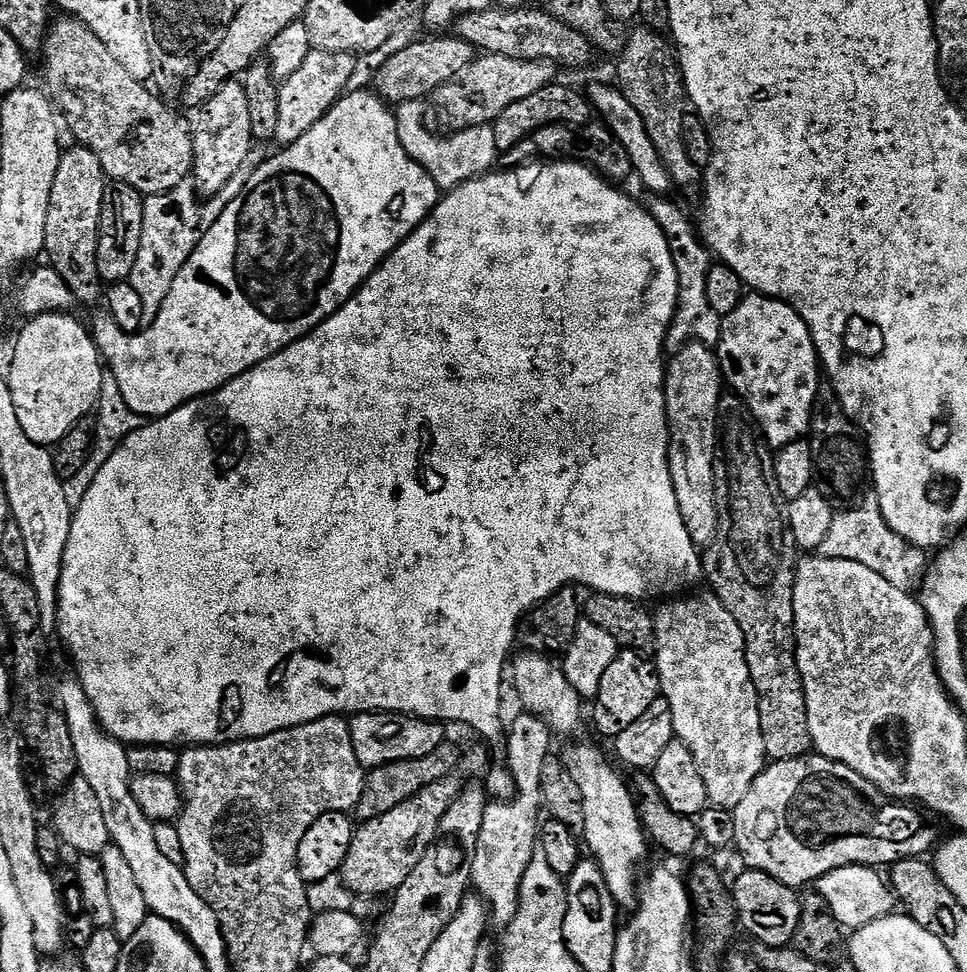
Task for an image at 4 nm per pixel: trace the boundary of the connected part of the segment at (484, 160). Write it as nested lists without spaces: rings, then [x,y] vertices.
[[[424,100],[414,102],[402,102],[395,109],[396,121],[398,122],[398,138],[402,138],[402,146],[410,158],[414,158],[434,178],[434,182],[442,190],[451,190],[466,181],[473,179],[489,167],[488,148],[495,145],[494,130],[492,125],[483,124],[467,128],[461,132],[444,134],[439,136],[432,132],[428,125],[428,108]]]

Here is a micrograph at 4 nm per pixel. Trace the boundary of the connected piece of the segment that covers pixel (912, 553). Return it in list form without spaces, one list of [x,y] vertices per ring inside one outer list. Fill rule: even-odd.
[[[879,510],[860,513],[837,511],[832,517],[830,534],[826,534],[819,551],[830,558],[862,562],[864,566],[870,566],[870,570],[874,570],[876,574],[882,574],[882,578],[894,582],[894,586],[909,590],[915,589],[919,580],[919,584],[921,583],[930,564],[929,553],[901,538],[884,520],[884,515]]]

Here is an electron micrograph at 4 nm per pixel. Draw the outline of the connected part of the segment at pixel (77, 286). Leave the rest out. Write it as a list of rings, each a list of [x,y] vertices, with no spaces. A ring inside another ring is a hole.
[[[75,146],[63,153],[61,155],[60,161],[58,162],[58,174],[54,174],[54,190],[50,194],[50,210],[46,214],[46,242],[44,243],[44,252],[47,255],[52,255],[52,260],[50,260],[51,267],[55,268],[56,272],[60,277],[63,278],[65,286],[71,290],[73,297],[77,301],[80,300],[84,304],[96,304],[101,303],[102,292],[100,296],[100,287],[102,287],[102,281],[100,279],[100,219],[104,217],[104,198],[108,194],[110,187],[110,181],[104,174],[104,167],[102,162],[98,158],[98,154],[92,152],[92,149],[83,146]]]

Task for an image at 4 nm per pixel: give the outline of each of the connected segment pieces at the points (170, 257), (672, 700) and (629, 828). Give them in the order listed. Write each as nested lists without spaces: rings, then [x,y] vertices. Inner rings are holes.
[[[187,180],[172,191],[149,196],[144,201],[142,246],[139,247],[138,260],[128,281],[142,298],[147,319],[155,319],[182,267],[201,244],[217,215],[227,207],[225,197],[211,197],[204,202],[206,204],[203,207],[195,195],[197,193],[193,183]]]
[[[706,592],[696,598],[680,599],[684,598],[662,605],[652,620],[655,635],[657,632],[661,643],[654,662],[661,693],[671,706],[676,736],[691,749],[698,762],[709,803],[713,807],[735,810],[768,764],[765,736],[762,734],[760,696],[746,662],[745,636],[737,619],[715,594]]]
[[[584,748],[576,756],[576,768],[580,793],[584,799],[584,827],[582,840],[592,847],[591,855],[602,870],[610,886],[610,894],[617,905],[635,909],[638,904],[638,882],[636,884],[636,864],[644,860],[650,847],[640,810],[633,789],[604,761],[604,756],[596,748]]]

